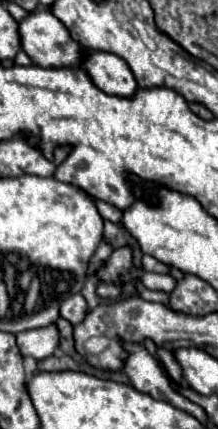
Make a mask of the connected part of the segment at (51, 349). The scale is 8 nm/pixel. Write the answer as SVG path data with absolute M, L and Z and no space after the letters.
M51 323L33 331L21 331L21 335L17 335L17 345L23 355L43 361L59 349L59 329L55 323Z

